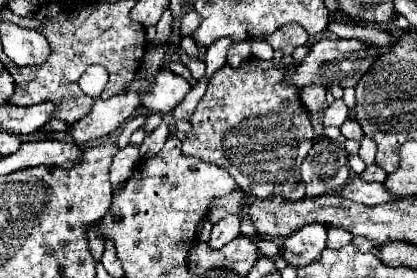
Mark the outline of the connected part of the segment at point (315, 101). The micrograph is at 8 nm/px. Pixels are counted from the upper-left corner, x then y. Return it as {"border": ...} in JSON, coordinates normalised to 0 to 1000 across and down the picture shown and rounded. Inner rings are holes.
{"border":[[[736,309],[722,324],[722,367],[746,424],[760,424],[779,381],[779,317],[775,309]]]}

